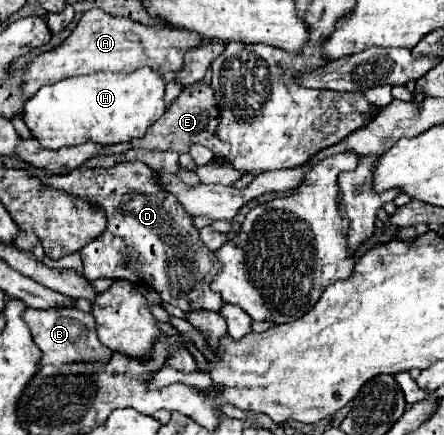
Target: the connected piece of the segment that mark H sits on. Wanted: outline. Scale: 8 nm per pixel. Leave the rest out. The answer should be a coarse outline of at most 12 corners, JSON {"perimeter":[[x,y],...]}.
{"perimeter":[[151,67],[41,87],[23,121],[45,149],[143,137],[165,111]]}

